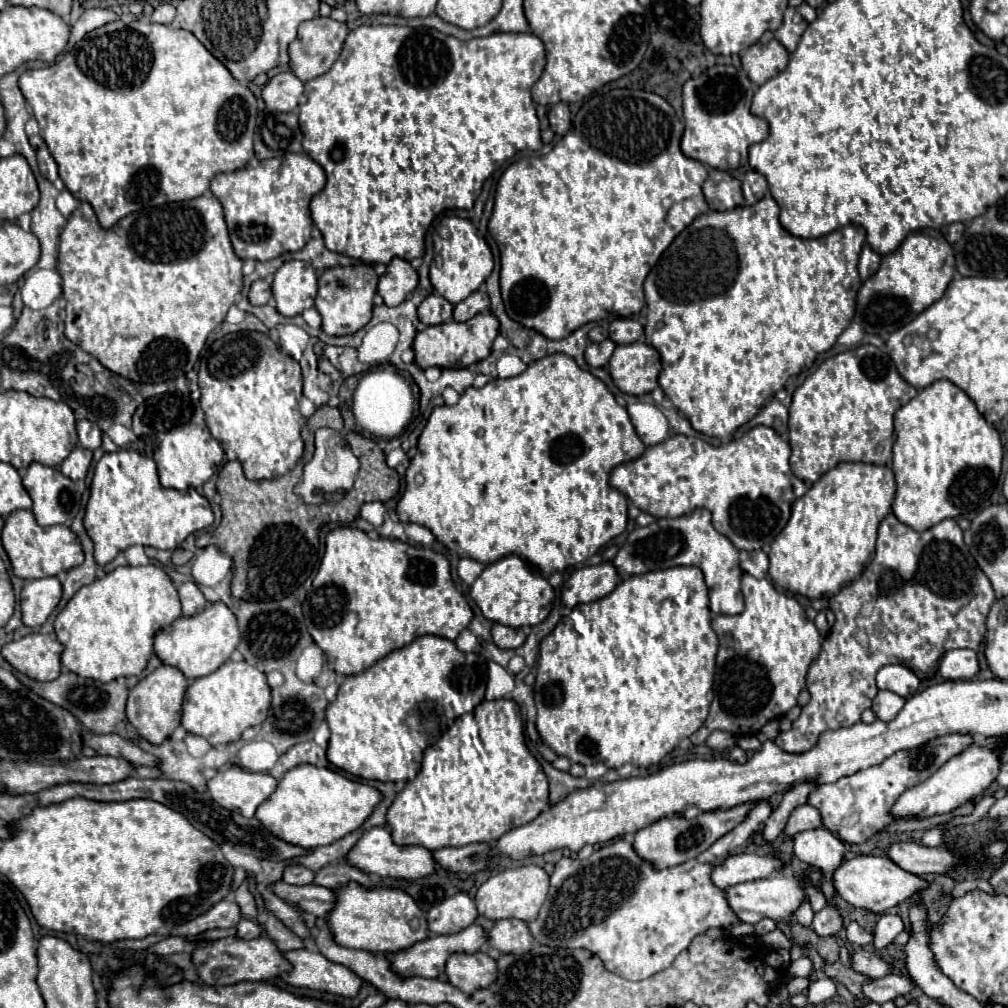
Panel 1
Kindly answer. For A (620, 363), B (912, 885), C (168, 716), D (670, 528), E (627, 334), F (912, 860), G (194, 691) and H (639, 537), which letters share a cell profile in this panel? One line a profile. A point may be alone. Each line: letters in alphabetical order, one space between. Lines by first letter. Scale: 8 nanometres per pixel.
A
B
C
D H
E
F
G

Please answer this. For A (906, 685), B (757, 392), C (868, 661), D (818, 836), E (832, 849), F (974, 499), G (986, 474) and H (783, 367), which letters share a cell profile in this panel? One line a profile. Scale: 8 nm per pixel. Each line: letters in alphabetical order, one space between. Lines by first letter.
A
B H
C
D E
F G

